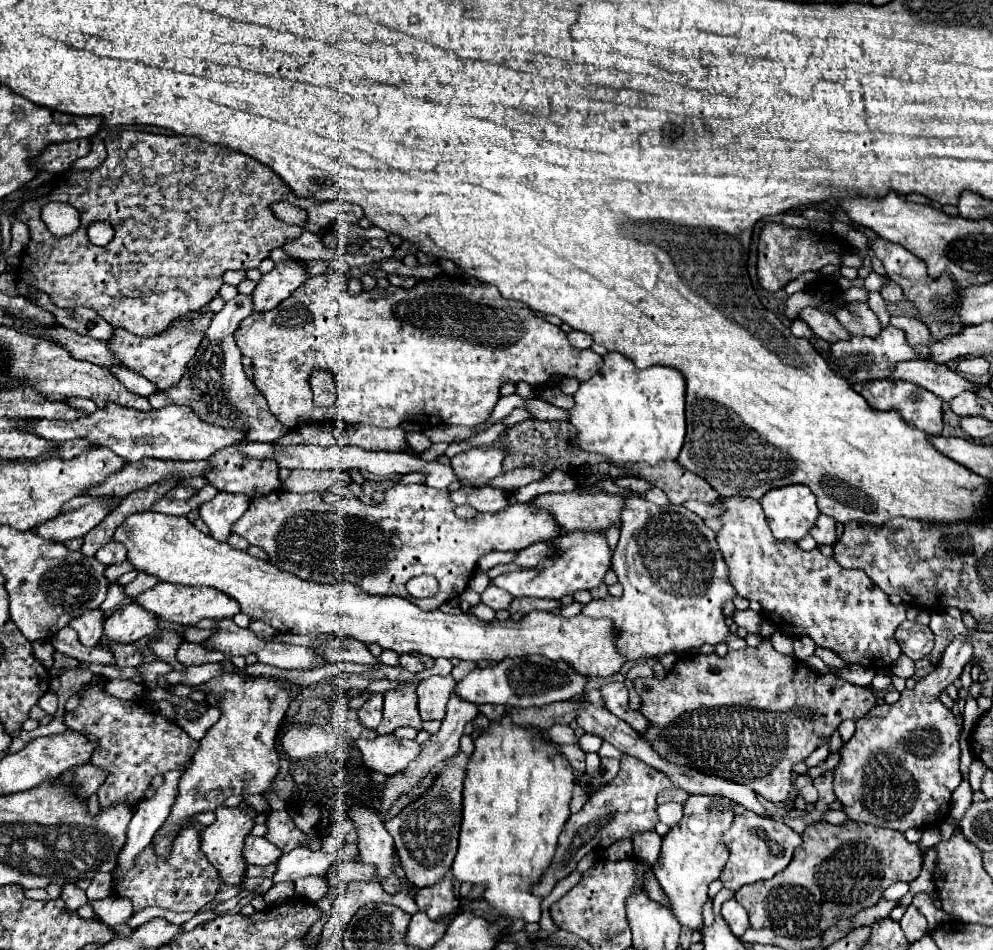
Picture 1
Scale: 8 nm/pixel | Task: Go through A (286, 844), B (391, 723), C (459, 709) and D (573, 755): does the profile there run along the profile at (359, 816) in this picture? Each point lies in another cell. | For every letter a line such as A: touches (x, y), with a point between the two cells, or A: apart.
A: apart
B: apart
C: touches (380, 817)
D: apart

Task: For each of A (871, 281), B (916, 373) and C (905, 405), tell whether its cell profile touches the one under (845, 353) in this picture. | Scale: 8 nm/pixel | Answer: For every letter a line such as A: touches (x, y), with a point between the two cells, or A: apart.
A: apart
B: touches (907, 360)
C: touches (871, 379)

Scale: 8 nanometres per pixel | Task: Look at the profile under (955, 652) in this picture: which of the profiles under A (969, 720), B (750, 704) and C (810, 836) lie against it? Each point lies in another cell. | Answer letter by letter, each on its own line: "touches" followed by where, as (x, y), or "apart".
A: touches (962, 723)
B: touches (866, 713)
C: touches (876, 825)

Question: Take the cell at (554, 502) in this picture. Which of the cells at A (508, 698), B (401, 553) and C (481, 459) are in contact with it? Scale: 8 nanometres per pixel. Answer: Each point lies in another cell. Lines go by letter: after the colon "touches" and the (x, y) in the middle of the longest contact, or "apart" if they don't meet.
A: apart
B: touches (549, 514)
C: apart

